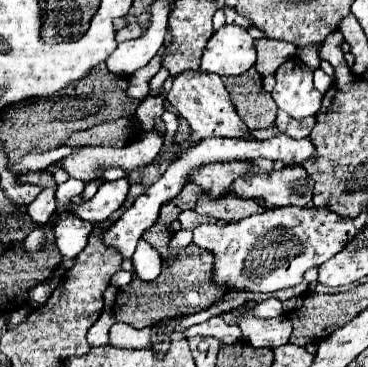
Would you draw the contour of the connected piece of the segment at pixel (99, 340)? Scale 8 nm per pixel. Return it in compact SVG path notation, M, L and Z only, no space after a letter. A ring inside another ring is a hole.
M103 310L100 316L89 332L91 346L109 346L109 330L115 322L115 318L111 311L107 312L106 310Z

